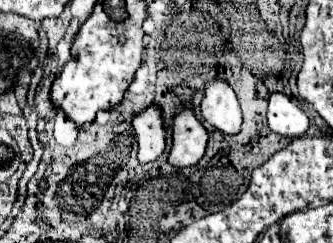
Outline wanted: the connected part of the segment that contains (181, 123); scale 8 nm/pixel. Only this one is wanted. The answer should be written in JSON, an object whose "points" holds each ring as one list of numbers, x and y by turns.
{"points":[[188,102,188,108,174,116,174,134,168,162,176,168,194,166,202,160,206,144,208,144,208,132,202,126,202,122,198,122]]}

